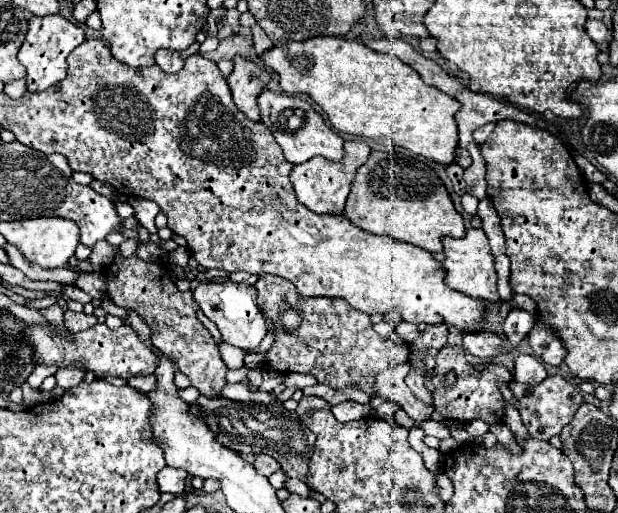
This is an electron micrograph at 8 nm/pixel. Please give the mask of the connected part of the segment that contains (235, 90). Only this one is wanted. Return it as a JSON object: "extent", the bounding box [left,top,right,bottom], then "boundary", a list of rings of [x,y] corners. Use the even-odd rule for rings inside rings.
{"extent":[228,57,270,121],"boundary":[[[236,57],[234,71],[228,75],[228,85],[232,91],[232,99],[236,107],[252,121],[260,121],[256,99],[260,91],[266,87],[270,73],[264,67],[258,67],[254,61]]]}

